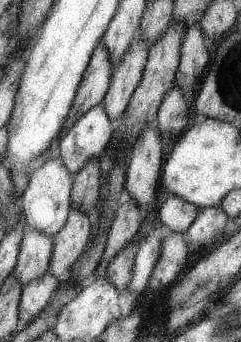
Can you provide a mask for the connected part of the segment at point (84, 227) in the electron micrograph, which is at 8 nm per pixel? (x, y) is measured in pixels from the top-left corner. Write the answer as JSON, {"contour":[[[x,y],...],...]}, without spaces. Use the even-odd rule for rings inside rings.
{"contour":[[[72,208],[66,227],[54,236],[53,258],[50,260],[49,272],[58,277],[61,283],[67,281],[78,258],[86,251],[91,242],[93,224],[88,214]]]}

